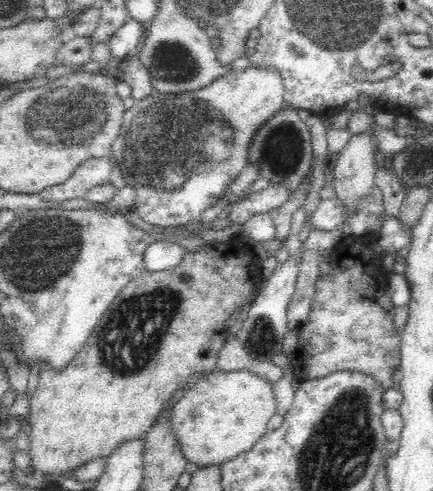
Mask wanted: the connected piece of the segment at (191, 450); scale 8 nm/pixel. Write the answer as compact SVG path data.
M248 370L233 372L212 371L207 376L198 380L193 388L190 388L176 404L170 409L171 428L175 432L176 441L184 453L188 462L194 462L199 467L212 464L222 464L238 454L250 450L269 429L269 421L277 414L277 401L273 385L257 374Z

